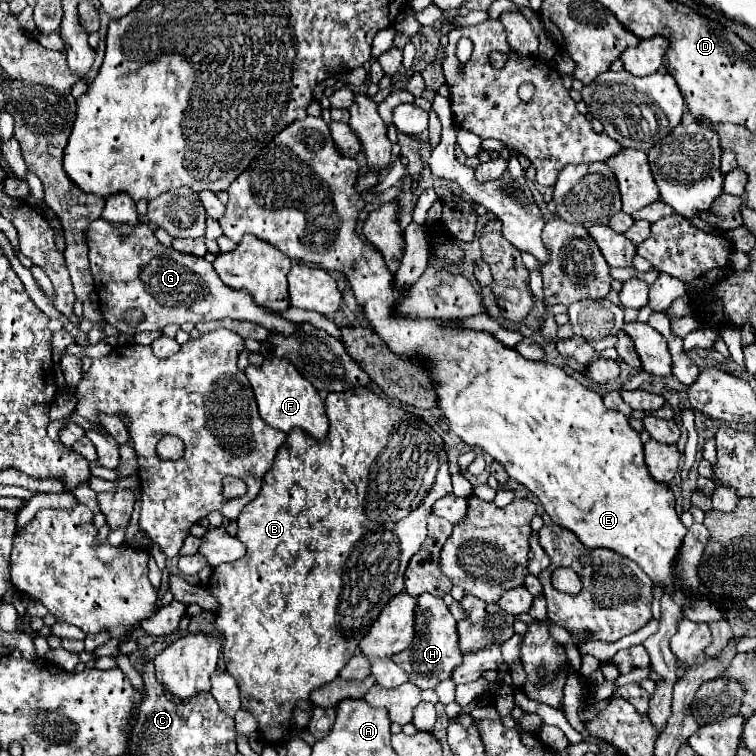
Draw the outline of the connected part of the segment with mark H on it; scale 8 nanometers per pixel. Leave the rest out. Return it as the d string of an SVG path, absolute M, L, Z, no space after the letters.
M431 594L417 596L415 640L407 650L395 654L393 660L409 674L411 682L417 684L421 690L435 690L439 682L451 678L451 672L455 670L455 666L463 662L463 652L459 646L457 622L453 622L453 616L449 614L447 604L441 598Z

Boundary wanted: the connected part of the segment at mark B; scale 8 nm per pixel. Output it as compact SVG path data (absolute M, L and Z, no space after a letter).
M353 388L345 392L329 392L325 398L325 411L329 419L329 434L325 440L307 438L307 432L291 430L287 434L285 444L279 448L273 466L263 478L263 486L259 496L245 506L245 510L239 516L239 532L237 538L247 544L247 554L231 564L221 564L213 568L213 574L209 578L209 592L217 596L221 608L217 612L215 626L221 630L223 636L223 658L227 664L229 674L235 676L239 690L241 690L241 702L243 708L249 708L253 716L259 720L259 736L277 746L283 744L285 736L289 736L291 730L291 718L293 708L311 710L309 694L317 688L327 686L331 680L339 676L339 670L347 664L349 656L355 654L359 640L369 632L369 626L379 616L379 612L385 608L385 604L397 596L403 590L403 574L405 568L415 552L419 552L425 536L427 536L427 516L433 510L433 502L445 494L451 494L451 474L449 474L449 460L443 446L441 436L425 424L415 414L409 414L383 398L379 398L369 388Z

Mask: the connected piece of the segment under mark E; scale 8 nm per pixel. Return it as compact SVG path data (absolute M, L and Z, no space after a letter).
M307 116L305 120L295 120L291 122L287 128L283 128L249 164L249 168L245 172L241 172L237 176L237 180L231 182L231 186L227 188L227 194L229 194L229 202L227 202L227 208L225 208L225 214L219 218L219 224L223 228L223 234L227 238L231 238L233 242L241 242L241 238L245 234L253 234L261 240L265 240L267 244L275 246L277 250L281 250L285 256L293 258L293 260L301 260L303 264L313 264L313 266L319 266L323 270L337 270L341 274L347 276L349 284L351 284L351 290L355 294L355 300L357 304L363 308L363 314L365 314L365 320L367 324L373 328L373 332L389 346L389 350L393 350L393 354L397 356L417 356L417 358L423 358L425 364L427 364L427 372L435 384L435 392L437 392L437 406L441 408L441 412L445 414L451 430L467 444L467 446L473 446L473 448L479 448L483 450L485 454L489 454L493 460L497 460L505 470L507 474L523 484L527 490L531 490L537 500L543 504L545 512L551 516L551 520L571 532L577 534L577 538L587 546L587 548L609 548L621 556L627 556L629 560L637 562L645 574L659 584L659 588L663 590L673 590L673 584L671 584L671 564L675 562L677 558L677 548L681 546L681 538L685 536L685 526L681 524L677 512L675 512L675 496L673 492L669 490L669 486L661 486L661 482L653 482L653 478L649 478L649 470L645 470L645 460L643 460L643 444L639 440L639 432L635 432L631 426L629 426L629 420L621 414L621 412L615 412L615 410L609 410L605 408L603 404L603 398L599 392L595 390L589 390L585 388L581 382L577 382L573 376L565 374L565 370L561 366L553 366L553 364L547 364L547 362L533 362L533 360L525 360L517 350L513 348L507 348L503 346L493 334L489 332L479 332L479 330L467 330L467 328L461 328L457 320L437 320L437 318L407 318L407 316L397 316L393 314L395 312L395 304L397 300L407 292L405 288L397 288L393 282L395 282L395 276L389 272L385 260L383 260L383 254L379 250L375 250L369 242L363 242L361 236L357 234L357 218L359 218L359 212L365 208L365 198L355 190L355 182L357 182L357 176L359 176L359 166L357 166L357 160L355 158L349 158L349 156L343 156L337 152L335 148L335 142L331 138L331 132L329 132L329 126L325 124L323 118L313 118L313 116Z

